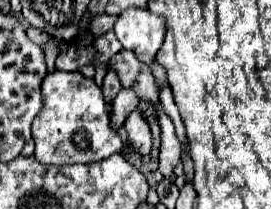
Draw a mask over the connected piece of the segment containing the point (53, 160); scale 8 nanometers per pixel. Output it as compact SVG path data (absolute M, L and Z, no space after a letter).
M54 70L42 80L42 98L44 106L32 124L32 138L36 142L34 158L40 164L86 164L120 152L122 140L118 132L110 130L108 106L94 80L84 78L80 72Z

